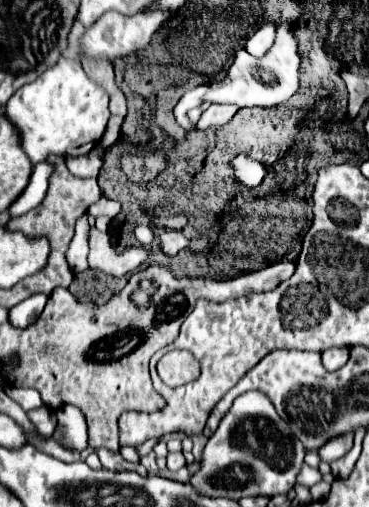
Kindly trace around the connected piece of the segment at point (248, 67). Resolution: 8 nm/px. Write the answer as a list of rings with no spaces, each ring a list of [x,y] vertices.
[[[280,23],[276,27],[276,41],[270,47],[268,55],[264,55],[262,59],[256,59],[250,53],[246,53],[244,49],[240,49],[236,53],[236,59],[232,63],[232,67],[228,69],[228,75],[222,81],[202,84],[186,91],[180,97],[178,105],[174,107],[176,121],[186,131],[192,131],[194,125],[188,123],[186,111],[198,107],[204,101],[221,104],[234,103],[238,107],[256,107],[256,105],[258,107],[274,107],[274,105],[280,105],[298,91],[298,65],[300,65],[300,57],[296,53],[296,39],[294,39],[294,33],[292,33],[292,23]]]

